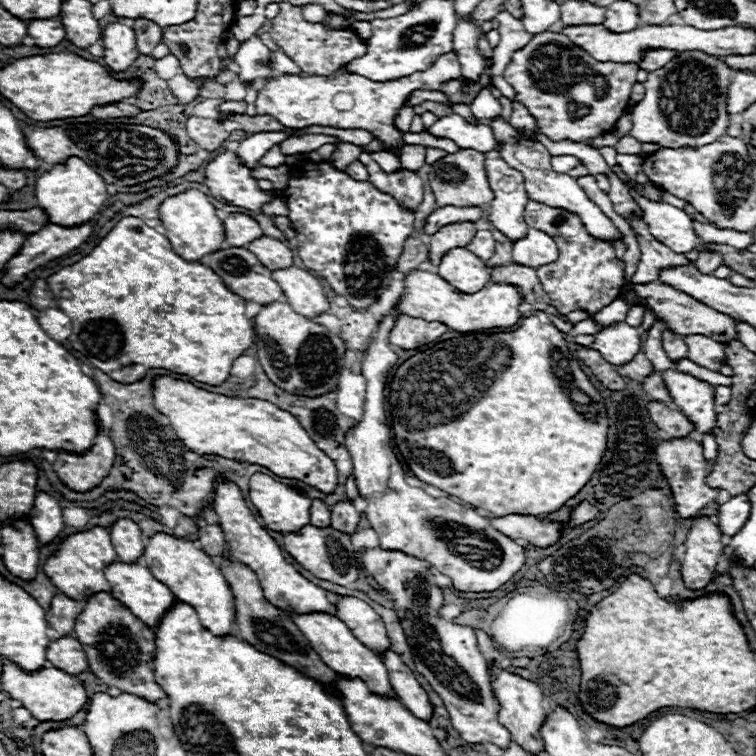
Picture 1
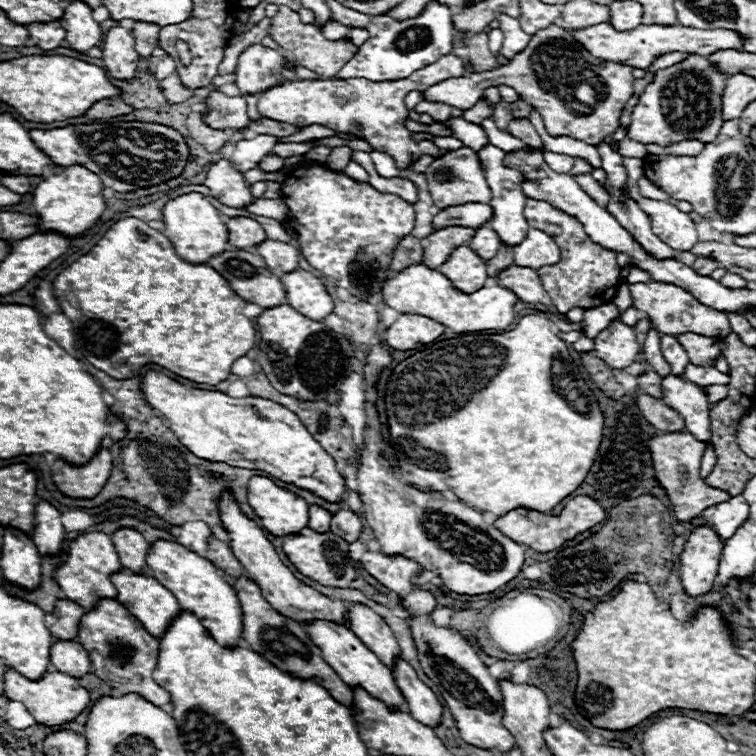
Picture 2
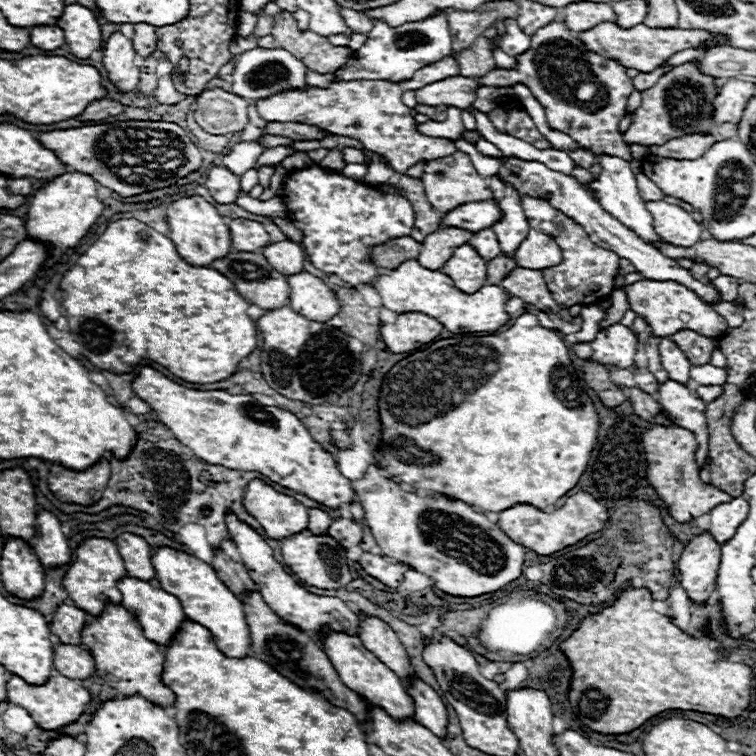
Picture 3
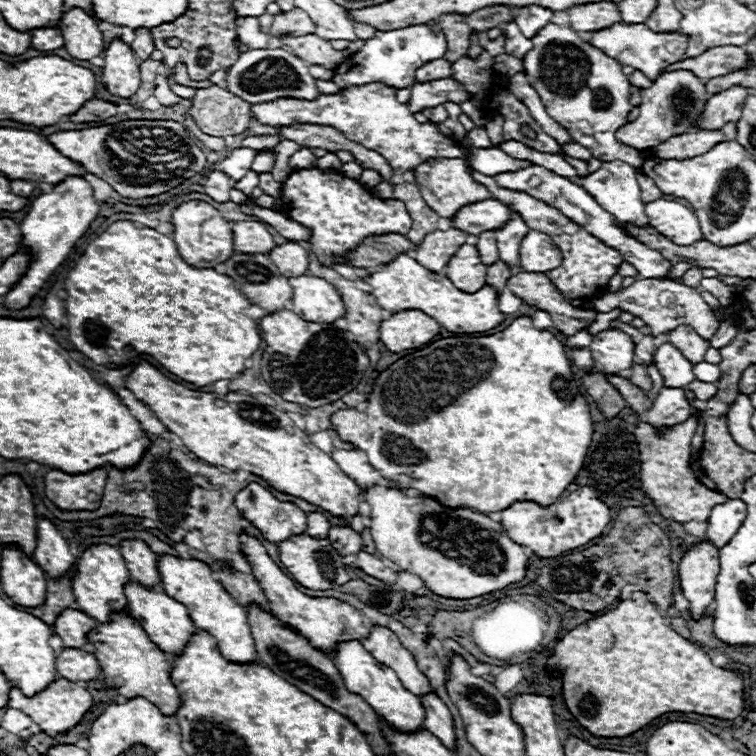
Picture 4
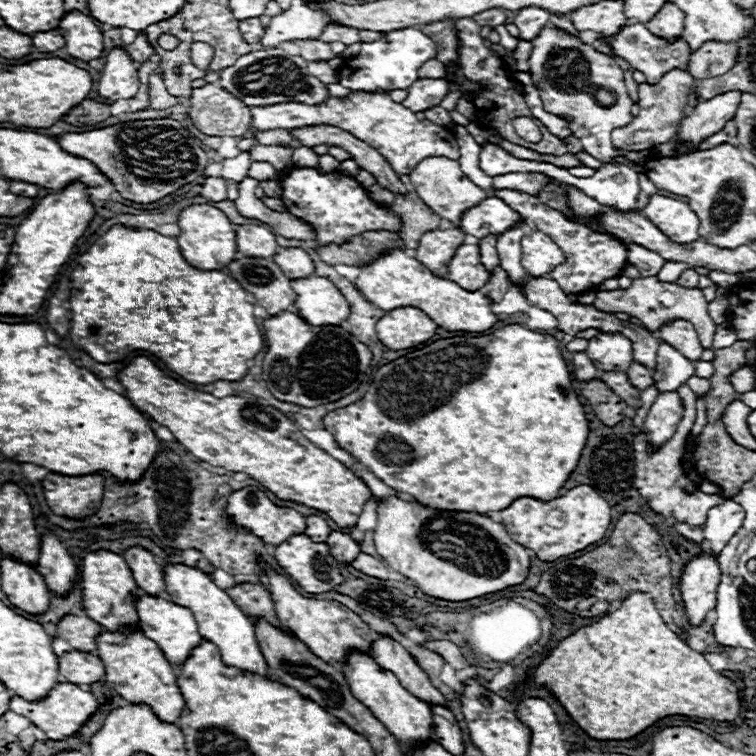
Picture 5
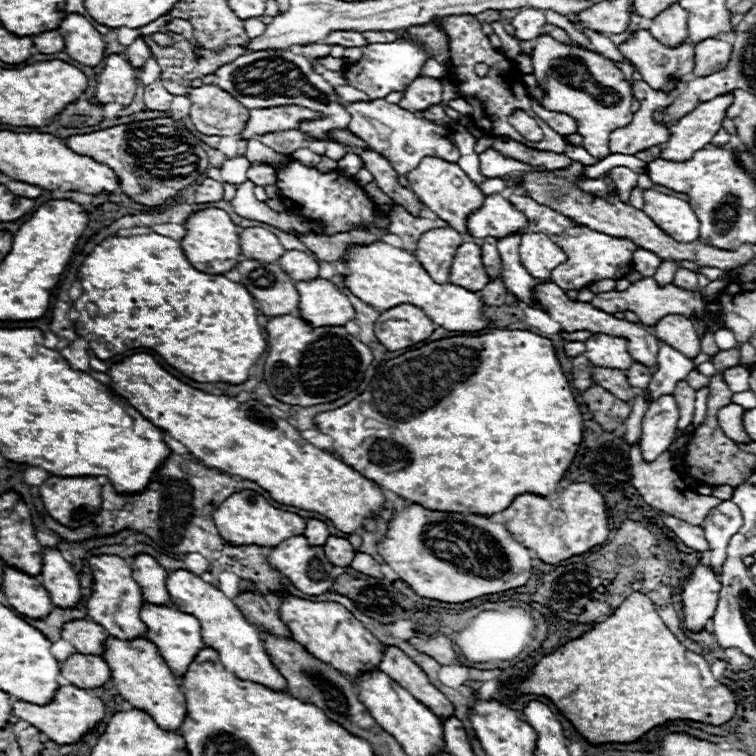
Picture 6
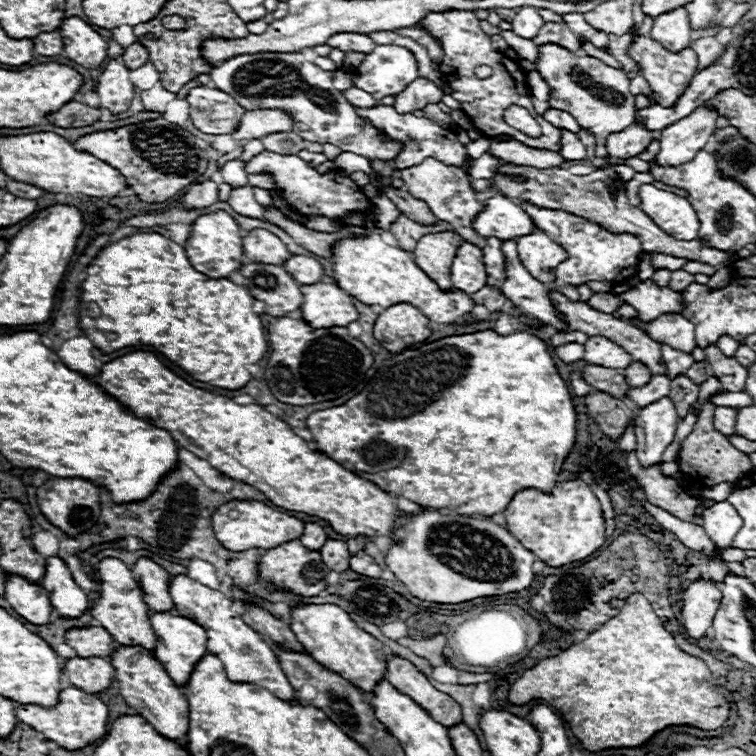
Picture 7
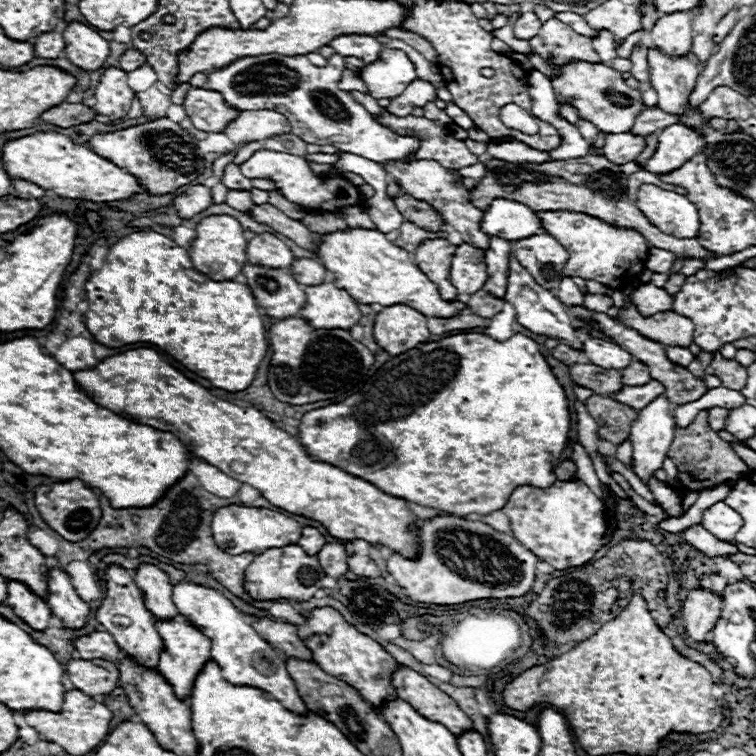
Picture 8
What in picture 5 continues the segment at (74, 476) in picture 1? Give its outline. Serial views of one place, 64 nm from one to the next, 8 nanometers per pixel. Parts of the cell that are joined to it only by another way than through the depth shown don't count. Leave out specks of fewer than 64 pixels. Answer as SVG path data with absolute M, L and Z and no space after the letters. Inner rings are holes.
M48 472L42 480L44 496L48 506L58 516L68 518L86 518L98 512L102 492L104 492L104 476L88 474L76 478L64 478L62 474Z

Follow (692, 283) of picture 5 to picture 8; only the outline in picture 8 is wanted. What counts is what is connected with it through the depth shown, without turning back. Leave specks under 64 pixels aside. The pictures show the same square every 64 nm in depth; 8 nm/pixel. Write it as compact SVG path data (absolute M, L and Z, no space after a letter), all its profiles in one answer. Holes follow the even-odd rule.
M676 272L676 274L670 274L670 278L668 278L668 282L666 282L666 292L680 292L680 288L682 288L682 284L686 282L686 276L682 274L682 272Z

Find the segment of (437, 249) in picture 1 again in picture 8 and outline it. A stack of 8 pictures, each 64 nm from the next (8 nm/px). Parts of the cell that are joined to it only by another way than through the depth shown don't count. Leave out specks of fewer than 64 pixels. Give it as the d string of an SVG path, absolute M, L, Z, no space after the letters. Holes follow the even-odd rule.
M446 238L424 240L414 252L414 264L418 264L418 268L422 268L422 272L434 280L434 284L438 284L438 290L442 296L446 296L446 300L450 300L450 296L458 296L450 282L450 264L454 252L456 246Z

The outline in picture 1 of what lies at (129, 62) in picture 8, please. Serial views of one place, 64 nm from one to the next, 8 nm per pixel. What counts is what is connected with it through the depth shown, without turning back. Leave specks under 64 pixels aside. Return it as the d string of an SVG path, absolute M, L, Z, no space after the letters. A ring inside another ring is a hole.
M138 18L134 22L134 32L136 32L136 46L140 54L152 54L152 50L162 42L162 28L146 18Z

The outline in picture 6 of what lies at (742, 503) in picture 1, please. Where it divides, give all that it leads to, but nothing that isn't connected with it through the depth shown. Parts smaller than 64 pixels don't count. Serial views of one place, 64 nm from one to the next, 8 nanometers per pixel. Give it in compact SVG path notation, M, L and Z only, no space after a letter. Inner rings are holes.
M724 500L716 508L712 508L702 524L710 550L706 552L706 562L720 570L722 560L726 560L726 544L730 536L742 528L742 512L732 500Z

